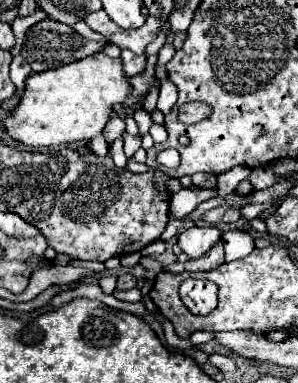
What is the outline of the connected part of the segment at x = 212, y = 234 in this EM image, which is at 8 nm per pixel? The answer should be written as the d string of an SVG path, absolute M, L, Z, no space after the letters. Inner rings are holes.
M204 224L204 226L192 226L180 232L178 244L188 254L188 258L194 260L206 254L214 244L218 244L220 238L222 238L222 230L218 226Z

